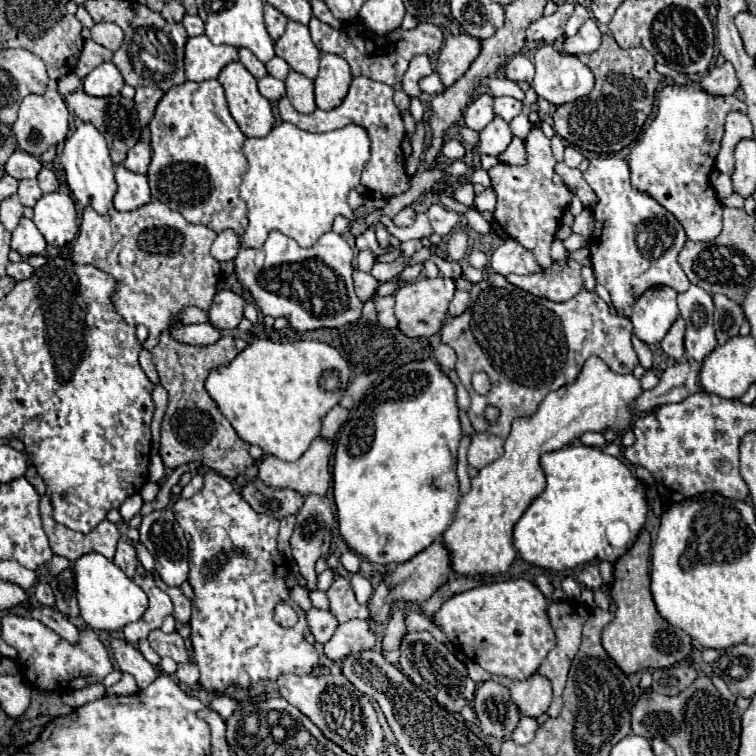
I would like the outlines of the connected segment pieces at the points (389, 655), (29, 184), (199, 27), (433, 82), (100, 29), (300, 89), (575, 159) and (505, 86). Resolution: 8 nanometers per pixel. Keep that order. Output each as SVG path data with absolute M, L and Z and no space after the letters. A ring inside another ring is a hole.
M392 612L392 618L390 618L390 622L386 626L386 632L384 632L384 644L382 644L384 656L392 664L398 664L398 656L400 656L398 646L400 646L400 640L402 640L404 632L406 632L404 614L402 612Z
M36 178L20 180L18 196L20 196L20 202L22 202L24 206L34 206L34 204L38 202L38 198L42 196L42 190L40 190L40 186L38 186L38 180L36 180Z
M186 14L182 24L184 24L188 36L200 36L200 34L204 34L204 22L202 22L200 16L188 16Z
M432 72L430 76L426 76L424 80L420 80L420 88L422 92L428 92L428 94L440 94L444 90L444 84L442 80L438 78L436 72Z
M100 22L100 24L94 24L94 28L92 28L92 40L114 52L120 48L124 34L122 34L120 26L116 26L112 22Z
M290 72L286 78L286 96L292 102L292 106L302 112L302 114L310 114L316 110L316 102L314 102L314 82L310 78L306 78L300 72Z
M568 146L564 153L564 162L572 168L578 168L585 157L581 154L580 150L574 146Z
M480 78L478 80L478 88L482 88L482 86L489 87L494 97L511 96L520 101L525 99L525 93L519 86L505 78Z

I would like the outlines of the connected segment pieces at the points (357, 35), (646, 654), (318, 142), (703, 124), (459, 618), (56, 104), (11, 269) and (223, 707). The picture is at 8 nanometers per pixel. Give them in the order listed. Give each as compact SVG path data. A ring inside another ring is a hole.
M312 18L310 20L310 34L312 34L314 44L322 52L336 54L336 56L344 58L352 68L352 76L366 76L370 80L378 80L378 82L384 82L390 86L402 80L402 76L408 68L408 62L414 56L418 56L418 54L434 56L440 50L442 40L444 40L442 30L436 28L434 24L426 24L426 22L418 24L414 30L396 28L386 36L388 40L380 40L380 36L366 30L366 26L360 20L346 22L346 26L342 26L342 28L332 28L332 26L320 22L318 18Z
M642 530L634 546L616 560L614 564L614 584L610 590L616 602L616 618L602 632L602 646L608 656L624 674L642 672L646 668L670 668L682 662L692 652L690 636L668 624L656 610L650 594L650 534Z
M282 122L280 126L274 126L272 132L264 138L246 138L244 154L248 158L248 172L244 174L240 184L242 198L246 200L246 206L248 206L248 228L240 236L244 246L260 248L268 232L278 230L294 238L302 248L310 248L316 244L316 240L322 234L332 230L332 220L338 214L346 216L348 220L354 220L354 212L348 206L346 198L348 198L348 192L360 184L360 172L364 164L370 160L370 140L364 128L344 126L340 130L312 134L296 128L294 124Z
M664 86L656 118L628 158L632 186L674 214L690 240L714 240L722 228L722 206L708 176L720 150L724 118L732 110L746 112L746 104L736 96L708 96L698 86Z
M522 578L492 582L490 586L478 586L452 596L434 614L434 624L444 630L454 646L458 644L458 648L484 670L516 680L532 676L552 650L544 648L548 640L552 640L552 644L556 640L548 620L546 596L534 582ZM538 644L542 644L542 648L538 648Z
M46 90L44 94L30 94L22 100L20 110L18 110L18 120L12 126L12 132L16 134L18 146L32 154L32 156L40 156L44 154L52 144L60 144L64 142L66 134L68 134L68 108L64 104L64 100L60 98L60 94L56 90Z
M24 260L22 262L10 262L6 266L6 274L12 276L14 280L26 280L26 278L32 276L32 272L34 272L34 268Z
M218 696L218 698L214 698L214 700L210 702L210 708L212 708L214 712L218 712L218 714L222 712L220 716L222 716L224 720L228 720L228 718L232 716L232 712L236 710L236 706L238 706L238 704L236 704L232 698L228 698L228 696Z

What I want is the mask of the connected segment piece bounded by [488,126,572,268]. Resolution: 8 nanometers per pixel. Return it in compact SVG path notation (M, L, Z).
M534 126L528 138L524 140L524 144L526 144L526 152L530 158L526 166L498 164L488 170L492 188L498 194L494 218L506 230L508 236L512 236L516 242L520 242L526 250L530 250L536 256L540 268L550 268L554 264L554 260L550 258L550 244L554 240L558 222L566 206L570 204L572 192L566 186L556 186L552 182L556 160L552 156L550 140L544 136L544 132Z

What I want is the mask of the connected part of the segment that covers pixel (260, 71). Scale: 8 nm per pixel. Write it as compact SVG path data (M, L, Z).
M240 48L240 62L250 70L250 74L254 78L264 78L268 72L266 72L266 66L248 50L248 48Z

